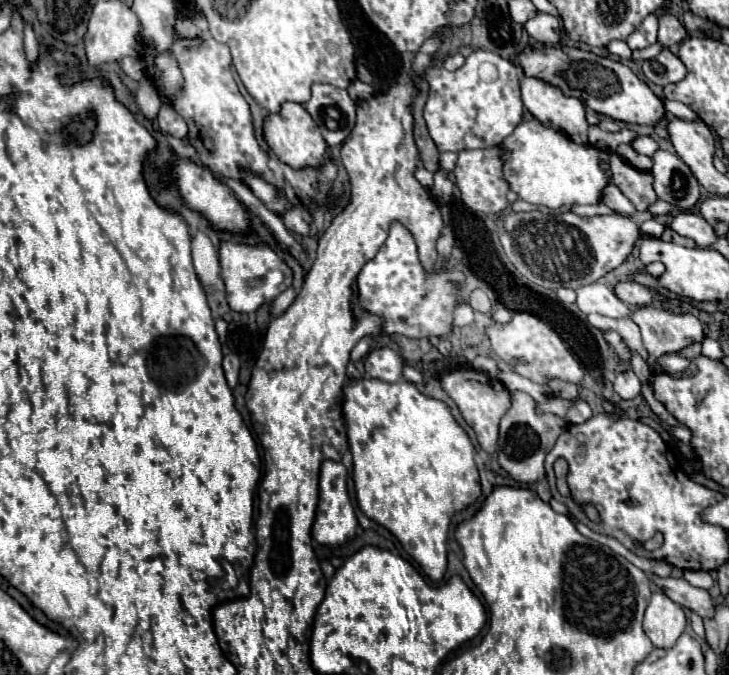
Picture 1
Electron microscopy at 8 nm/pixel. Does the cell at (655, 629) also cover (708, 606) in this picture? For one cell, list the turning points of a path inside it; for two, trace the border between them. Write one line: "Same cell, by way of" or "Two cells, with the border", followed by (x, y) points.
Two cells, with the border (656, 588), (664, 591), (672, 601), (678, 603), (687, 611)

